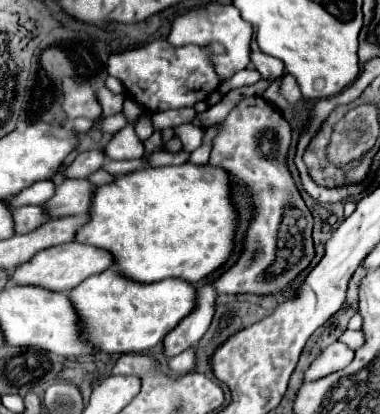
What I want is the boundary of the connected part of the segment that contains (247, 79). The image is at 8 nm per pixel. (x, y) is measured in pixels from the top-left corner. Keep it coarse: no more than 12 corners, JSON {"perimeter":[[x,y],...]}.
{"perimeter":[[243,69],[223,81],[219,93],[257,83],[261,77],[255,69]]}

